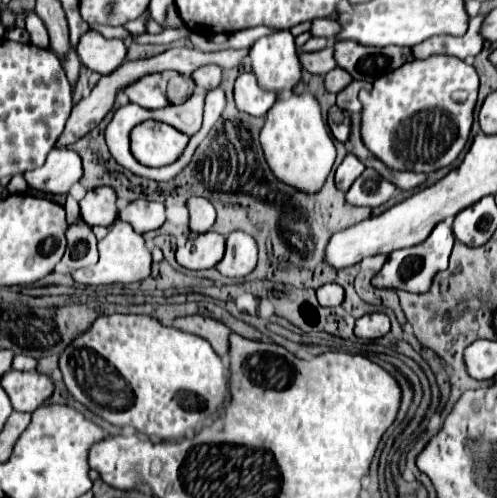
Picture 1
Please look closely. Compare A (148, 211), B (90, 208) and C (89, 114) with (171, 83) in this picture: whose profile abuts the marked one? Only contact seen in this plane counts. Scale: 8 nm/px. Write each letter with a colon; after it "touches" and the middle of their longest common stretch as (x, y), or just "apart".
A: apart
B: apart
C: touches (141, 77)

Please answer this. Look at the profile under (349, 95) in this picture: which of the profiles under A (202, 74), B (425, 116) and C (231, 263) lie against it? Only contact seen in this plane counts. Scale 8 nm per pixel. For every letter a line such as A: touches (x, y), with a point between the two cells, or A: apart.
A: apart
B: touches (359, 99)
C: apart

